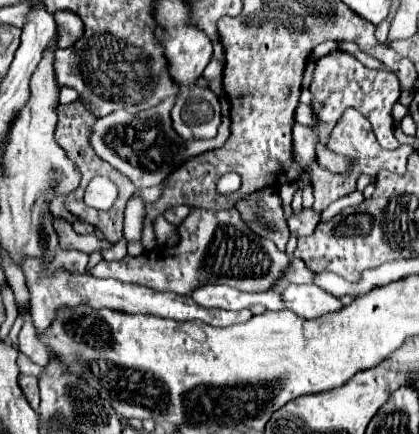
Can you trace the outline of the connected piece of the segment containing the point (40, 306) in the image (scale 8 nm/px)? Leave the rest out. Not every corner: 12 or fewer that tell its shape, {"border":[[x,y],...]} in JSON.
{"border":[[26,259],[30,315],[42,335],[60,309],[88,305],[212,327],[250,309],[204,309],[188,295],[58,271]]}

